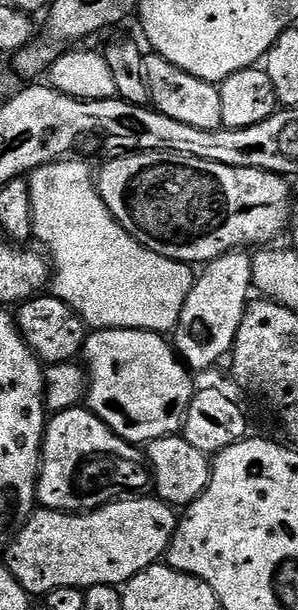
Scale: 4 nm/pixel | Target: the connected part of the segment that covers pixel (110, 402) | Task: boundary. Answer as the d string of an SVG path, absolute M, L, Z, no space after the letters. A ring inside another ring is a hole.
M101 328L88 335L83 343L81 360L87 378L86 407L97 418L101 418L101 422L105 422L113 434L128 440L130 444L146 446L152 440L176 435L182 429L187 407L197 388L191 385L192 373L179 359L166 335L142 332L136 328Z

